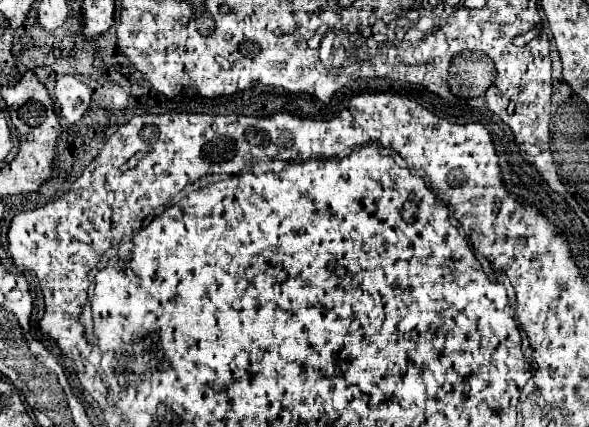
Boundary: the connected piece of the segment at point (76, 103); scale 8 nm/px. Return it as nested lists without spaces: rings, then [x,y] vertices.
[[[61,76],[55,86],[55,100],[61,108],[61,116],[67,122],[79,122],[91,104],[91,90],[85,84],[77,84],[75,76]]]

